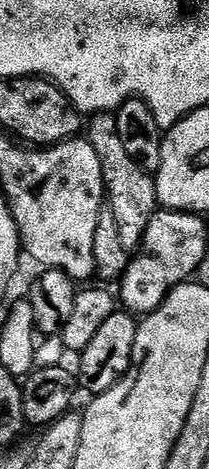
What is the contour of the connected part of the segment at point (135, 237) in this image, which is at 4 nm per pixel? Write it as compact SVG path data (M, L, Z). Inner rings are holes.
M114 113L90 115L85 126L85 137L93 144L93 148L97 148L97 157L101 160L105 206L113 212L113 220L117 220L117 233L121 235L121 244L129 252L138 251L149 228L149 220L159 206L155 179L141 168L141 164L137 164L137 160L129 156L124 142L121 141L121 132L117 129Z

